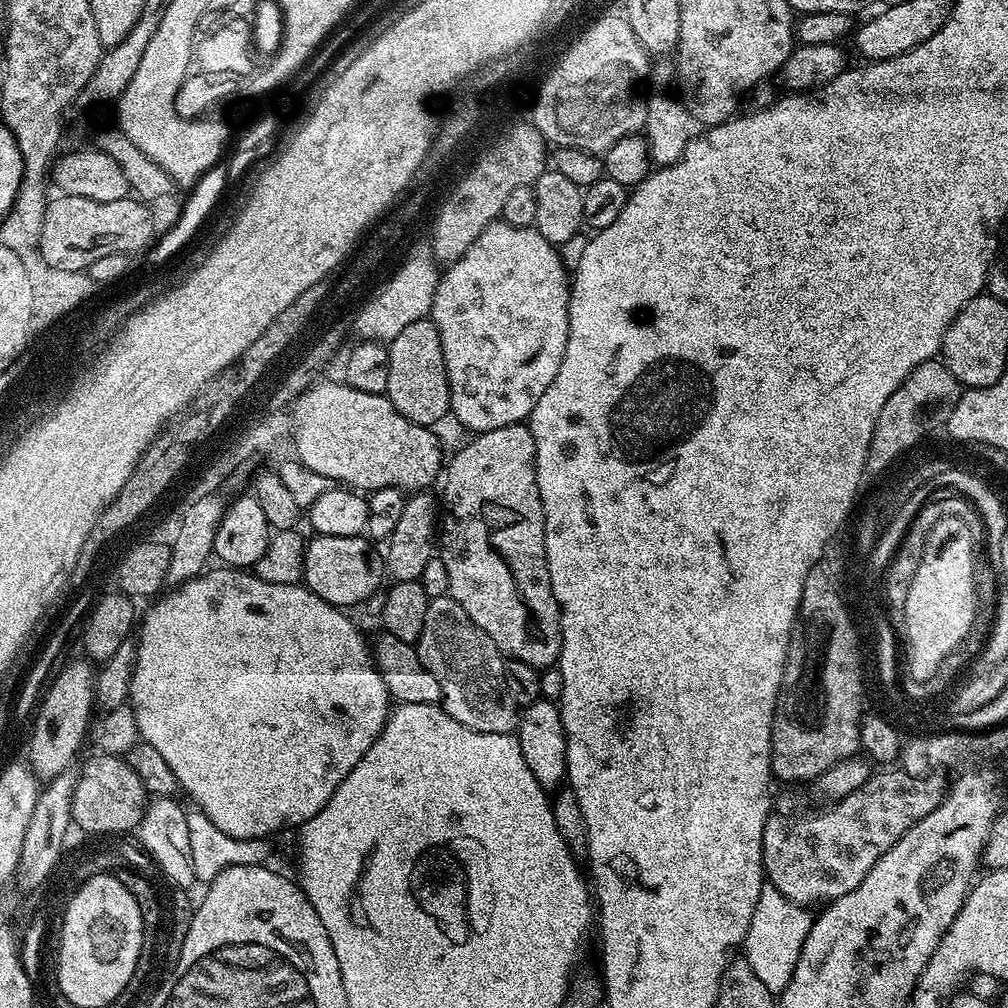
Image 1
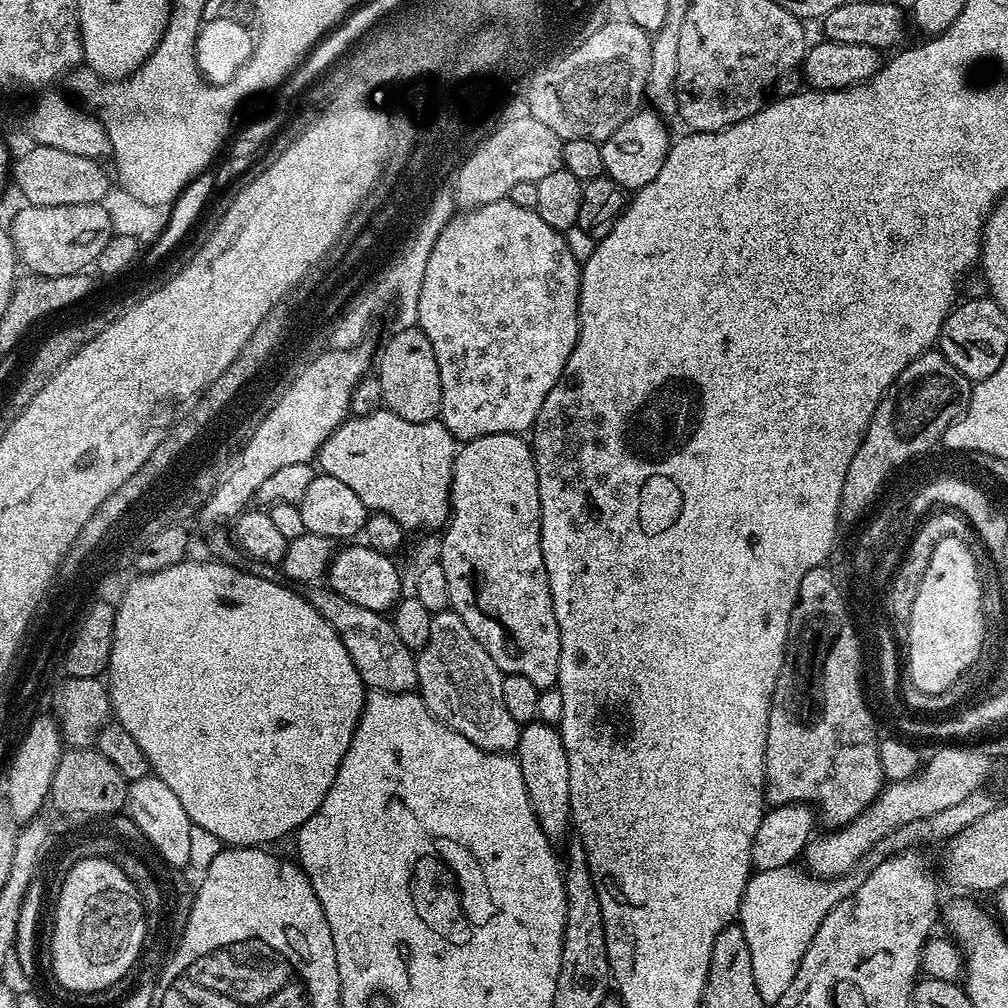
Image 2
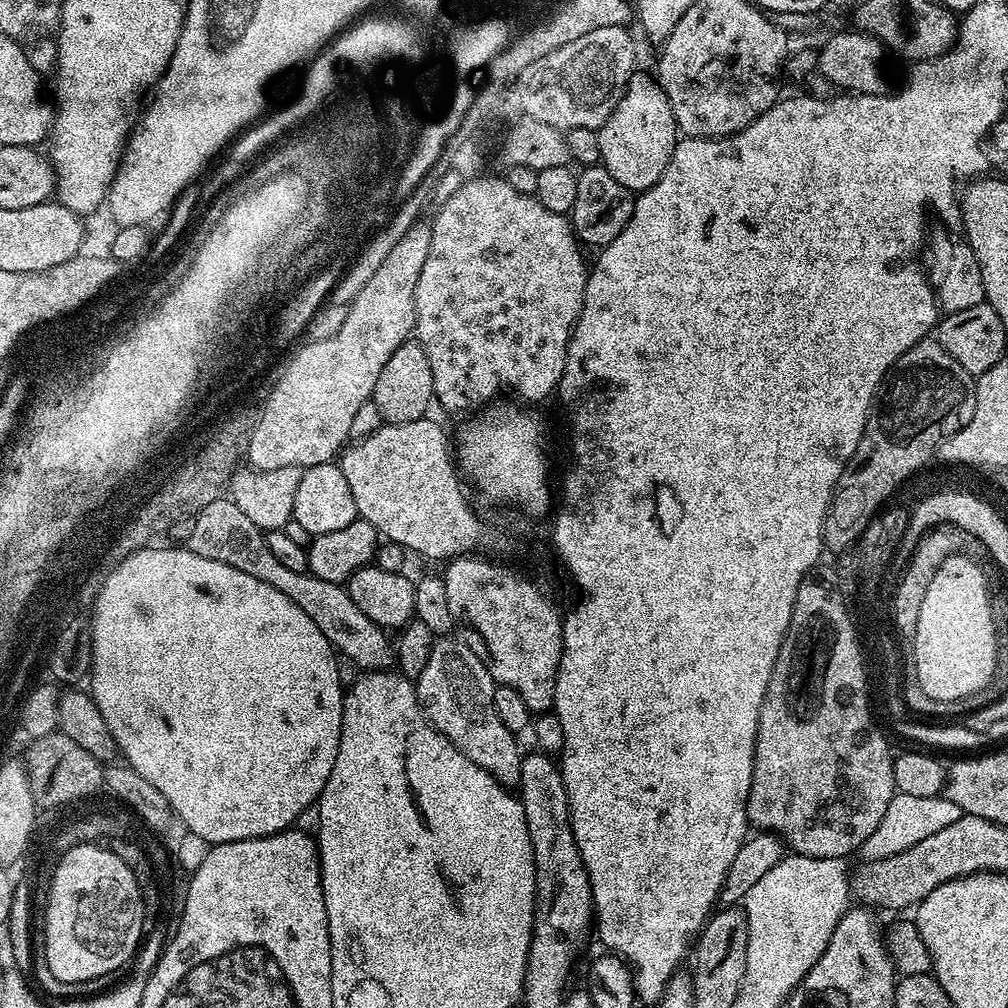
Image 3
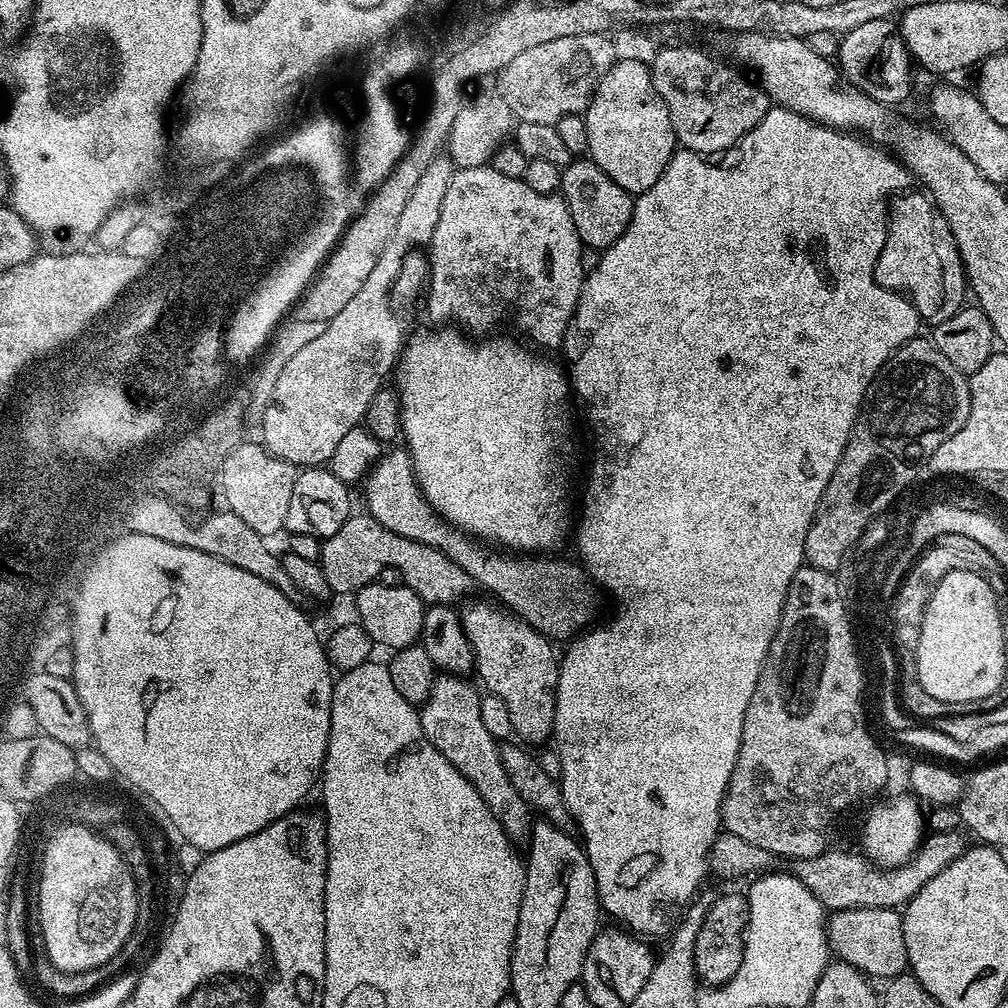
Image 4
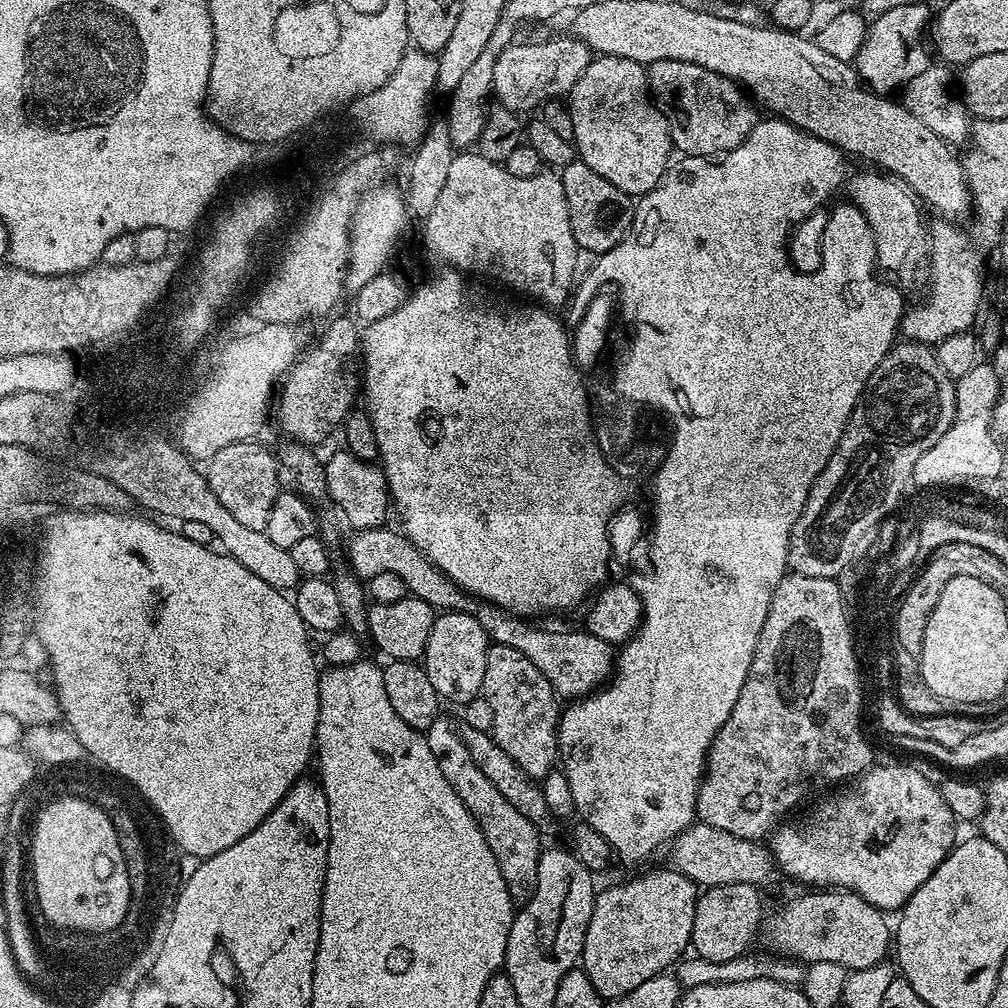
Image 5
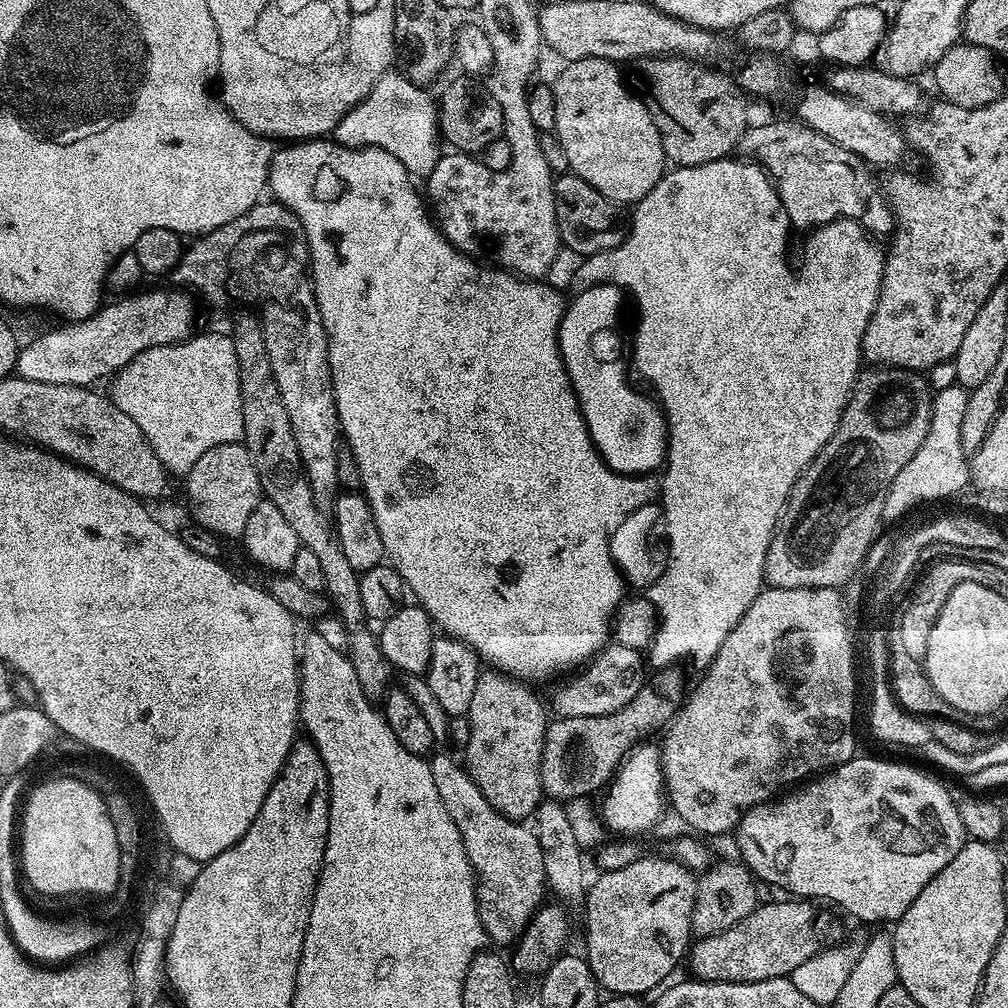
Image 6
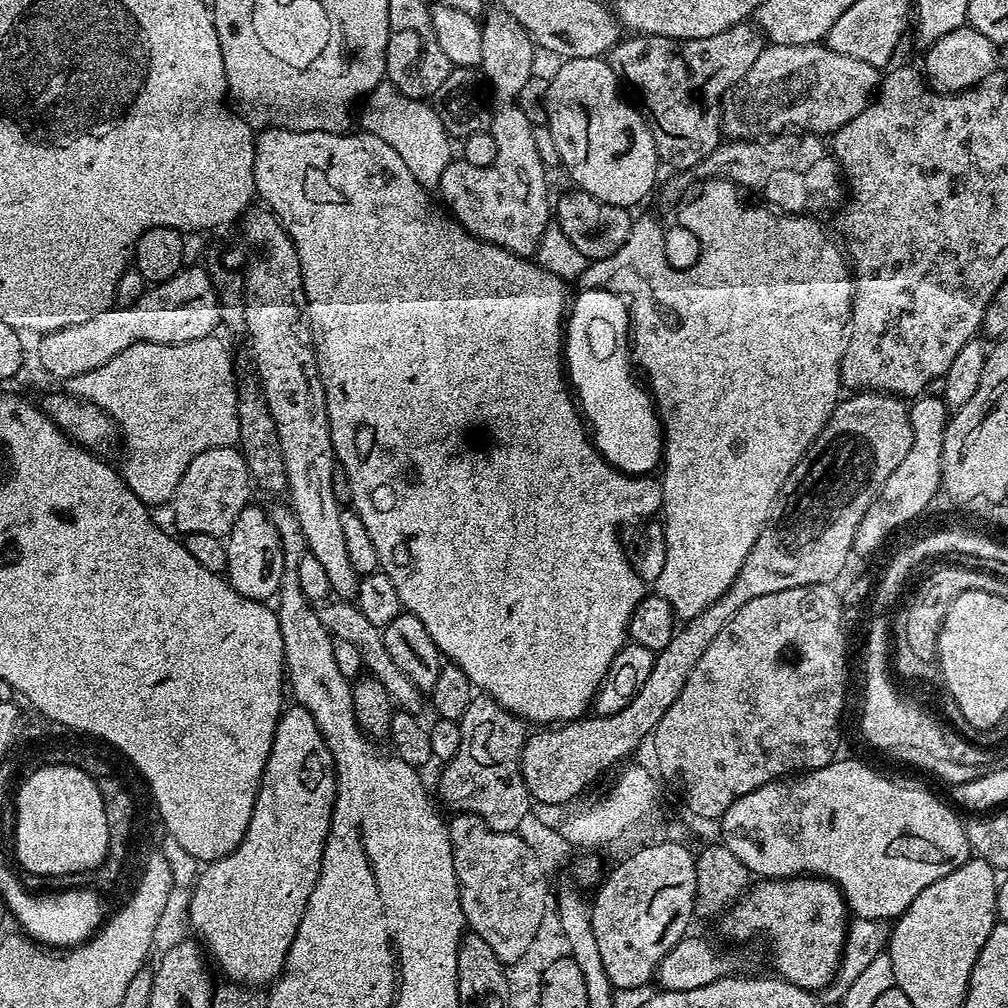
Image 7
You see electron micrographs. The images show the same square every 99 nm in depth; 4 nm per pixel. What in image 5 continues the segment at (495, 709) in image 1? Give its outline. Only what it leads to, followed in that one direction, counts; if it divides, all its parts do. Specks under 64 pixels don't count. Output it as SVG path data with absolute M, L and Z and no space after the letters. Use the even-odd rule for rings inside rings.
M438 718L428 727L427 737L430 751L438 758L438 766L442 770L442 778L446 778L446 782L450 782L452 789L458 794L458 798L462 798L462 802L470 810L472 817L478 822L478 826L482 830L482 834L486 838L486 842L490 846L490 850L496 856L498 866L502 870L502 878L506 878L508 889L513 894L520 894L520 892L527 893L532 885L536 883L536 875L538 874L538 858L542 851L541 833L537 831L536 827L531 824L530 819L526 818L524 814L520 814L502 796L501 791L490 782L482 774L482 770L478 768L477 763L471 758L467 752L465 744L465 737L459 732L456 733L456 728L450 721L445 718Z

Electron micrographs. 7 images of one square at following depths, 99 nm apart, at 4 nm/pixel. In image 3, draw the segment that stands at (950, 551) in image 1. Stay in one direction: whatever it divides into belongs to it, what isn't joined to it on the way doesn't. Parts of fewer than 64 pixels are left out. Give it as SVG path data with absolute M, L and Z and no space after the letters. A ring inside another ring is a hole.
M948 556L930 581L922 610L918 614L916 635L911 641L916 655L914 677L926 696L932 700L965 701L988 686L995 672L996 621L992 618L992 601L988 580L979 563L970 556Z

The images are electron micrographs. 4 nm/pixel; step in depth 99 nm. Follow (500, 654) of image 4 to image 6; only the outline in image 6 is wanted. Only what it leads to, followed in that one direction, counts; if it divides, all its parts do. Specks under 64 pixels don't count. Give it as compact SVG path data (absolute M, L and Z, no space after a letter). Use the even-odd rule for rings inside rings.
M481 671L467 714L470 722L470 738L466 745L468 773L478 790L486 794L502 815L521 822L535 813L544 796L540 763L550 723L545 701L543 704L528 688L531 687L525 681L507 672Z

